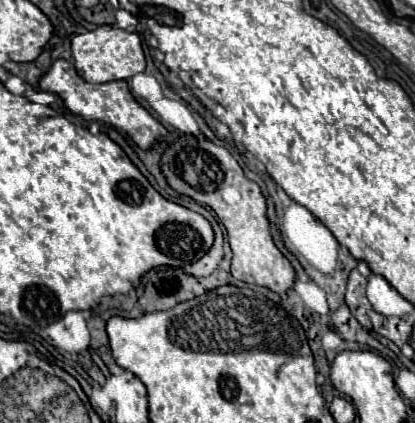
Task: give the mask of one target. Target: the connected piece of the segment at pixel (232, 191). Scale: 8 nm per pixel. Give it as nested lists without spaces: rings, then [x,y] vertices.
[[[182,136],[162,152],[162,172],[176,192],[194,198],[216,212],[230,238],[234,278],[248,284],[266,286],[276,294],[284,294],[294,286],[294,266],[276,248],[270,234],[266,198],[258,184],[246,178],[244,170],[226,148],[216,146],[210,140]]]

